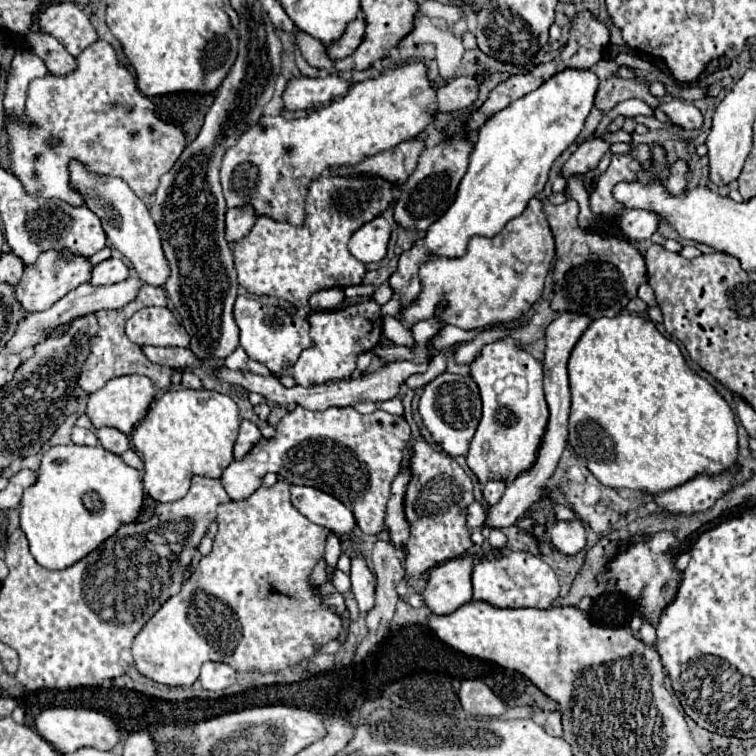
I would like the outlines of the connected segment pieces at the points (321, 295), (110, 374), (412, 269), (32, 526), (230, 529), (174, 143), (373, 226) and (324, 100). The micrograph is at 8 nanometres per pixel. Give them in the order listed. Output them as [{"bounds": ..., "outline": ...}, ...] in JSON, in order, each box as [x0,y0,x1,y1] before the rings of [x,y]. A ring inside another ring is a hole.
[{"bounds":[308,288,344,310],"outline":[[[329,288],[314,293],[308,302],[311,309],[322,308],[333,310],[344,300],[342,288]]]},{"bounds":[78,284,172,394],"outline":[[[144,284],[138,292],[138,296],[122,306],[122,308],[116,308],[116,310],[100,310],[96,314],[98,322],[100,322],[100,332],[90,340],[92,348],[90,348],[90,356],[88,360],[84,362],[84,368],[82,368],[82,376],[78,378],[78,388],[86,390],[88,394],[100,390],[108,380],[112,378],[118,378],[118,376],[124,376],[124,374],[144,374],[148,376],[156,388],[168,388],[170,386],[170,376],[172,376],[172,370],[168,366],[156,366],[152,364],[150,360],[146,360],[146,356],[142,354],[140,346],[132,344],[124,332],[124,322],[134,314],[138,312],[140,308],[146,308],[146,306],[166,306],[166,292],[164,288],[154,288],[154,286],[148,286]]]},{"bounds":[381,70,598,320],"outline":[[[564,70],[544,82],[538,90],[518,98],[508,108],[494,114],[478,132],[470,164],[460,180],[454,204],[418,238],[410,250],[402,252],[388,284],[392,298],[381,306],[382,316],[402,320],[402,310],[418,300],[422,282],[418,268],[432,258],[460,258],[466,254],[472,236],[496,236],[508,220],[520,216],[528,200],[542,192],[552,162],[578,138],[584,120],[592,110],[598,76],[592,70]]]},{"bounds":[20,444,144,570],"outline":[[[64,444],[44,454],[36,470],[36,482],[26,488],[20,502],[20,528],[40,566],[64,570],[90,554],[122,524],[134,522],[142,504],[144,488],[140,472],[124,464],[118,454],[100,444]]]},{"bounds":[132,480,342,686],"outline":[[[278,480],[274,486],[260,486],[246,500],[230,500],[216,510],[218,534],[214,548],[204,556],[180,594],[168,602],[148,620],[132,644],[136,668],[168,686],[192,686],[200,676],[200,666],[208,660],[226,662],[240,670],[280,672],[290,664],[310,658],[316,644],[326,644],[338,638],[342,620],[330,612],[314,594],[308,576],[324,556],[324,546],[330,530],[310,522],[294,508],[290,500],[290,484]]]},{"bounds":[6,40,184,206],"outline":[[[96,40],[78,56],[78,68],[72,74],[48,74],[46,78],[34,80],[28,88],[26,118],[16,124],[6,122],[6,134],[12,148],[12,172],[22,182],[26,192],[44,198],[60,198],[72,206],[84,204],[82,196],[68,188],[68,162],[72,158],[86,164],[92,172],[124,178],[136,196],[148,198],[156,192],[160,176],[172,168],[184,150],[182,128],[156,118],[154,104],[144,94],[140,94],[134,76],[118,64],[114,48],[104,40]]]},{"bounds":[350,216,390,262],"outline":[[[376,216],[374,220],[360,226],[350,238],[350,254],[360,262],[378,262],[386,256],[386,246],[390,240],[390,224]]]},{"bounds":[282,74,352,110],"outline":[[[332,74],[326,78],[306,78],[306,76],[290,78],[282,94],[284,110],[324,108],[332,100],[342,98],[350,86],[352,86],[350,80]]]}]

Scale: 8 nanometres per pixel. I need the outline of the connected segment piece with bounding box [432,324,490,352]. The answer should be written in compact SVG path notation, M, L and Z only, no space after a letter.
M446 324L446 326L438 332L438 336L434 338L432 346L434 346L436 352L448 350L448 348L452 348L454 344L458 344L458 342L462 342L462 340L470 342L474 336L478 336L480 332L484 332L484 330L488 330L488 328L490 328L490 326L486 326L486 328L476 328L476 330L462 330L462 328L458 328L458 326Z

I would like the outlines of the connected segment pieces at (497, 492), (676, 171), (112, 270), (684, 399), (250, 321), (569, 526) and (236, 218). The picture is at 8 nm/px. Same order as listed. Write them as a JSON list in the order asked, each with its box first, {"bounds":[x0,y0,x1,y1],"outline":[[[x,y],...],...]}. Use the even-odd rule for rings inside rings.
[{"bounds":[482,480,506,506],"outline":[[[492,480],[492,482],[486,482],[484,490],[482,490],[482,496],[486,498],[486,502],[490,506],[494,506],[502,494],[504,494],[504,488],[506,488],[506,480]]]},{"bounds":[664,160,690,194],"outline":[[[678,160],[674,166],[672,166],[672,172],[668,176],[668,180],[664,180],[664,186],[674,192],[674,194],[680,194],[686,186],[688,186],[688,180],[690,180],[690,170],[688,170],[688,164],[684,160]]]},{"bounds":[90,258,130,286],"outline":[[[108,258],[104,262],[100,262],[98,266],[92,268],[92,276],[90,276],[90,284],[92,286],[104,286],[104,284],[116,284],[126,280],[130,274],[130,270],[116,258]]]},{"bounds":[568,312,738,494],"outline":[[[624,312],[624,314],[618,314],[614,318],[606,318],[604,316],[604,318],[594,320],[584,330],[584,334],[576,342],[576,346],[572,348],[572,354],[570,354],[570,360],[568,360],[568,380],[570,380],[570,392],[572,392],[572,406],[570,406],[570,420],[568,420],[568,444],[576,452],[582,452],[582,456],[586,458],[586,468],[608,488],[630,488],[630,490],[656,494],[656,492],[664,492],[664,490],[676,488],[676,486],[684,484],[686,480],[694,478],[700,472],[706,472],[706,474],[724,472],[724,470],[728,470],[736,462],[738,434],[736,434],[736,422],[734,422],[732,408],[714,390],[714,386],[708,380],[698,376],[684,362],[684,356],[682,356],[678,344],[668,340],[668,338],[664,338],[656,330],[656,326],[642,314],[632,316],[630,312]]]},{"bounds":[234,296,312,376],"outline":[[[238,296],[234,302],[234,320],[240,328],[240,346],[246,350],[246,354],[252,360],[262,362],[272,376],[280,376],[284,368],[294,366],[300,352],[304,348],[312,346],[312,340],[308,336],[308,320],[306,320],[306,308],[296,308],[292,314],[282,310],[280,306],[266,306],[260,304],[256,298]]]},{"bounds":[548,518,586,556],"outline":[[[574,518],[570,522],[556,520],[548,526],[548,538],[552,540],[554,548],[558,548],[560,554],[574,556],[586,546],[586,530],[584,522],[580,518]]]},{"bounds":[226,208,256,242],"outline":[[[230,208],[226,212],[226,240],[238,242],[242,236],[250,232],[254,222],[256,216],[250,208]]]}]

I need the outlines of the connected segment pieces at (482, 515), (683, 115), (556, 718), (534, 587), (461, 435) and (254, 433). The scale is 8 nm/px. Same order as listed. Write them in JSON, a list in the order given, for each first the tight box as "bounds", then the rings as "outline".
[{"bounds":[468,502,486,530],"outline":[[[472,502],[468,506],[468,528],[474,530],[474,528],[482,528],[484,522],[486,522],[486,508],[480,504],[480,502]]]},{"bounds":[658,100,702,130],"outline":[[[670,100],[670,102],[662,102],[658,106],[666,116],[670,116],[670,120],[674,124],[680,124],[682,128],[688,128],[688,130],[696,130],[702,126],[702,114],[700,110],[690,104],[690,102],[684,102],[684,100]]]},{"bounds":[544,712,562,736],"outline":[[[550,712],[544,730],[552,736],[562,736],[562,724],[560,724],[560,712]]]},{"bounds":[472,548,560,608],"outline":[[[504,548],[498,558],[480,560],[474,564],[472,586],[476,600],[484,600],[500,608],[550,608],[560,592],[554,570],[544,564],[540,556],[512,552],[508,548]]]},{"bounds":[418,372,482,456],"outline":[[[444,372],[436,376],[432,382],[426,384],[420,402],[418,402],[418,414],[422,418],[422,424],[432,434],[432,440],[442,446],[442,450],[448,456],[466,456],[470,440],[476,432],[476,426],[480,422],[482,414],[482,402],[478,394],[478,386],[470,376],[458,376]]]},{"bounds":[234,420,262,460],"outline":[[[242,420],[240,434],[238,434],[238,440],[234,444],[234,458],[242,460],[242,456],[246,456],[260,438],[262,438],[262,434],[260,434],[258,426],[252,424],[252,422],[248,422],[248,420]]]}]

